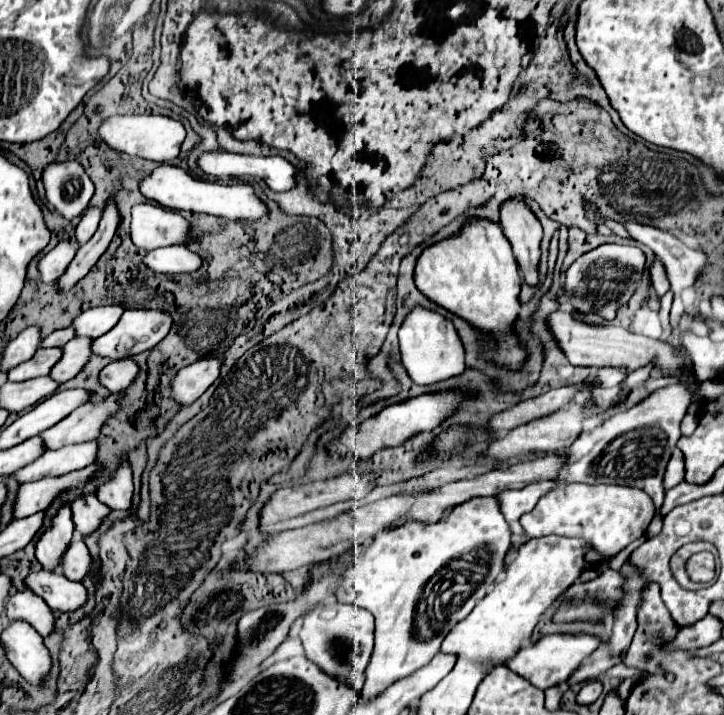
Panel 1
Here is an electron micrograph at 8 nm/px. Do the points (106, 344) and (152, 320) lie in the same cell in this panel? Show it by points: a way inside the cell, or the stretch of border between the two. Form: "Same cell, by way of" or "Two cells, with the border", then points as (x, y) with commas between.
Same cell, by way of (110, 340)

